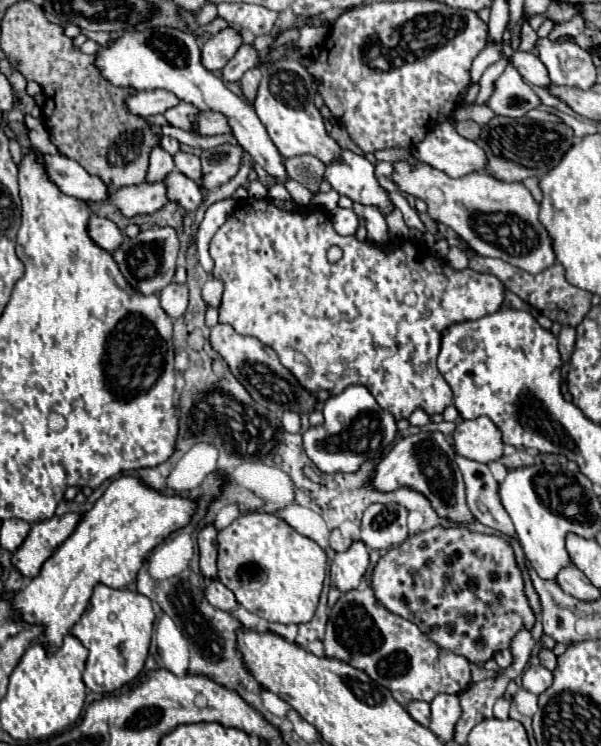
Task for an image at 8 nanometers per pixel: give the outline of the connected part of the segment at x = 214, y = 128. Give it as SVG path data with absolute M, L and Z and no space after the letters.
M200 111L196 125L194 125L194 133L198 135L220 135L220 133L228 133L228 121L222 113L216 111Z

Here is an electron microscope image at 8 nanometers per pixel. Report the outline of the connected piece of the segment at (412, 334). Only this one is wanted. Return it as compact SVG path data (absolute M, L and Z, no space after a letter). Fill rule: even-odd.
M246 199L242 203L236 205L236 209L232 211L232 215L226 219L226 223L218 229L218 233L212 237L210 241L210 257L214 259L214 271L212 277L220 279L224 283L224 293L222 293L222 303L218 307L220 311L220 323L232 325L236 333L240 335L252 335L256 337L260 343L272 347L280 359L280 363L298 379L298 383L302 383L302 387L306 387L310 393L318 393L320 389L326 389L332 397L340 395L346 387L350 385L364 385L374 399L378 401L378 405L388 411L390 415L394 415L396 421L400 419L408 419L412 415L412 411L416 411L418 407L424 409L430 417L436 413L444 413L444 409L448 405L452 405L452 391L448 387L448 383L442 379L438 367L436 367L436 357L440 351L440 341L442 341L442 331L454 323L464 323L470 319L480 319L484 315L490 315L494 311L500 309L502 299L504 299L504 285L494 277L494 275L482 275L476 273L472 269L464 269L464 271L454 271L442 257L430 253L420 241L416 241L416 259L414 259L414 241L406 239L404 243L388 243L386 249L378 247L370 241L360 241L356 239L356 235L350 237L342 237L334 231L334 225L330 223L330 213L324 209L306 209L306 207L296 207L292 211L280 209L278 205L274 205L274 201L270 199ZM338 245L344 251L344 257L338 263L330 263L326 259L326 251Z

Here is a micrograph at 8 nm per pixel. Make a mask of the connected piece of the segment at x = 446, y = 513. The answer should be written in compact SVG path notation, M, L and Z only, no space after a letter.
M412 433L406 439L400 439L388 455L384 455L376 465L370 477L370 487L380 493L392 493L400 487L410 487L422 493L438 517L448 519L456 525L476 523L468 503L466 503L466 485L462 471L454 461L454 449L442 433Z

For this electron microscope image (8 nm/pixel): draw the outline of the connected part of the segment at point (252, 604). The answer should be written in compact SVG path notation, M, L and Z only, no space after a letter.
M246 513L232 525L218 531L218 579L236 595L236 601L250 613L270 623L300 625L308 623L318 607L322 583L324 583L328 557L318 543L294 531L286 521L272 513Z

